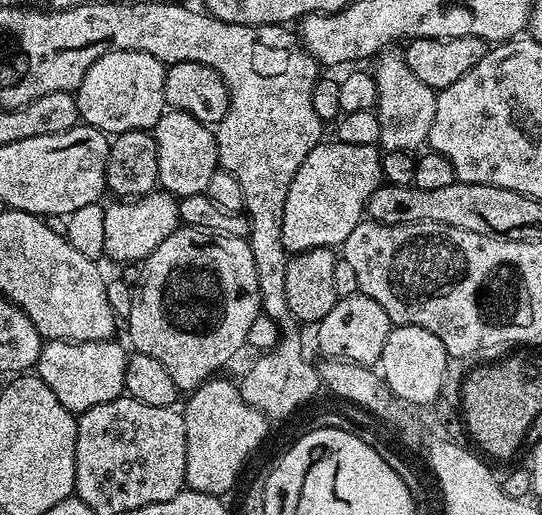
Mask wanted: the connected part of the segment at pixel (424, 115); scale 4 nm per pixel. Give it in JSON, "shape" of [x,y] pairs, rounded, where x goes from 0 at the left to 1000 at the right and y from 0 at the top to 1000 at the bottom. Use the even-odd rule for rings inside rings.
{"shape":[[[710,99],[699,105],[701,128],[690,134],[697,192],[690,214],[697,231],[699,287],[708,297],[742,293],[760,297],[784,280],[793,262],[793,239],[801,239],[801,208],[806,175],[786,169],[756,130],[749,130],[745,105],[738,99]]]}

